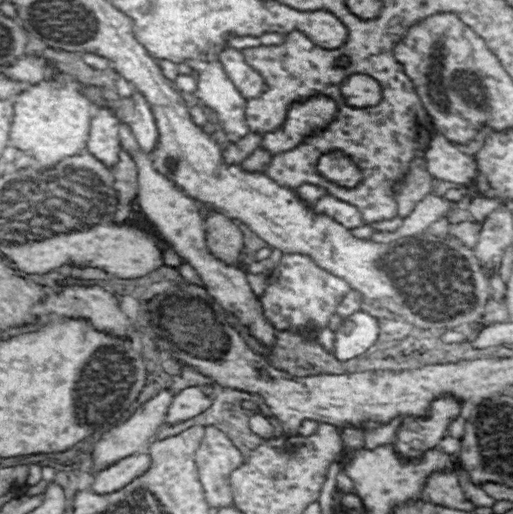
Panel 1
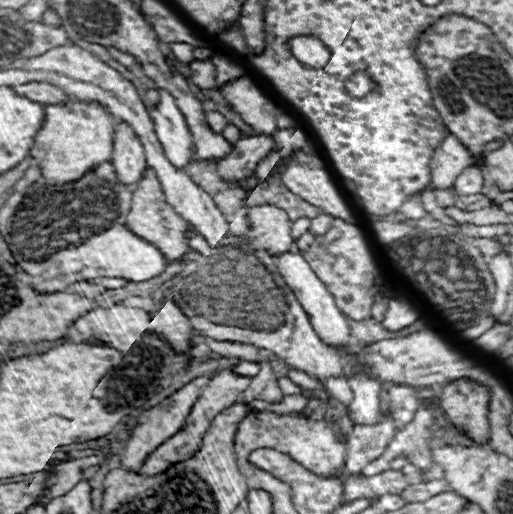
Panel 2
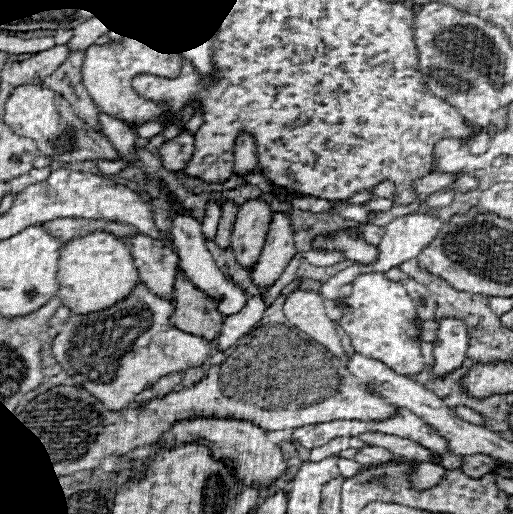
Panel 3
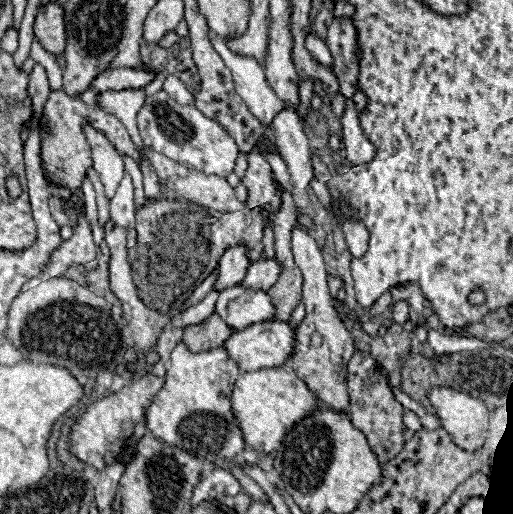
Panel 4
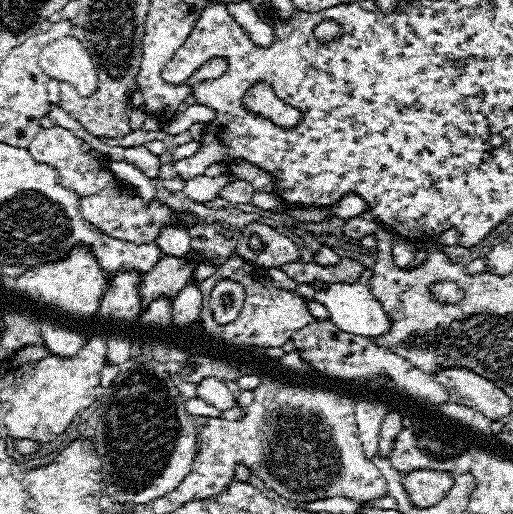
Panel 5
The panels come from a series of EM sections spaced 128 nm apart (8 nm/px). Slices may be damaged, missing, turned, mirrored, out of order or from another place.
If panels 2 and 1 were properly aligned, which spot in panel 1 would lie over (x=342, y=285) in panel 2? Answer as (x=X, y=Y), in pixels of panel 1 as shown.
(x=291, y=326)

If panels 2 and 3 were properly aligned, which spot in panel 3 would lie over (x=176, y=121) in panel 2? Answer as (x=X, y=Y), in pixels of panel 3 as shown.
(x=177, y=205)

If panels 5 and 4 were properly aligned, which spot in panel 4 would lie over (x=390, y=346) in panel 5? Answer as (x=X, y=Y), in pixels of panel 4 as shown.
(x=233, y=68)

